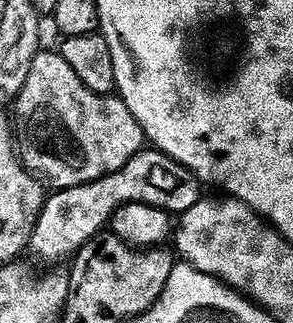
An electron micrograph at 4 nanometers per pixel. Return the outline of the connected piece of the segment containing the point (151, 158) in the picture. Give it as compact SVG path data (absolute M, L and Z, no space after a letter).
M152 148L135 154L122 169L90 185L78 185L51 193L44 203L38 224L29 242L31 253L56 264L73 257L90 239L95 238L110 223L114 212L126 203L146 203L170 216L185 214L202 200L199 179L172 157Z

